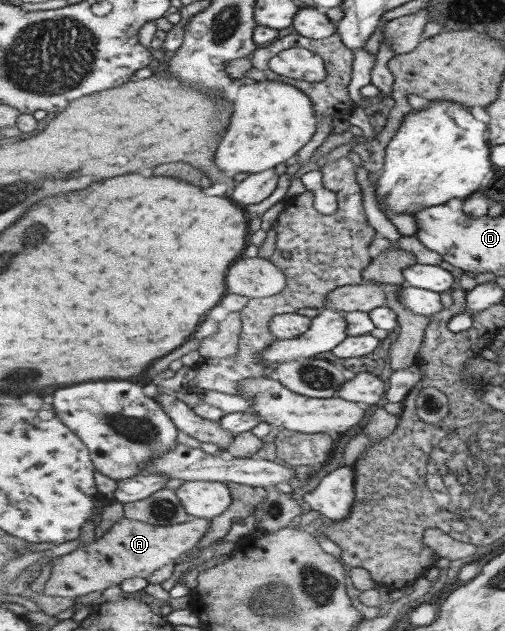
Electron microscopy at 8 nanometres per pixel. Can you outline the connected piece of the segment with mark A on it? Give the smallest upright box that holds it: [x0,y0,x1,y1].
[37,516,209,599]

